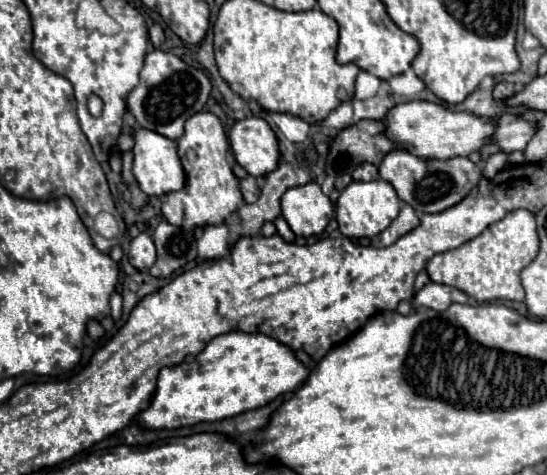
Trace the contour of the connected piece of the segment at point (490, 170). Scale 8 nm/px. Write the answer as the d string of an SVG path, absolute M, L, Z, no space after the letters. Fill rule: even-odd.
M500 152L500 154L490 156L486 160L486 164L484 164L484 170L482 170L484 178L486 180L494 180L494 176L504 168L504 164L506 164L506 152Z

